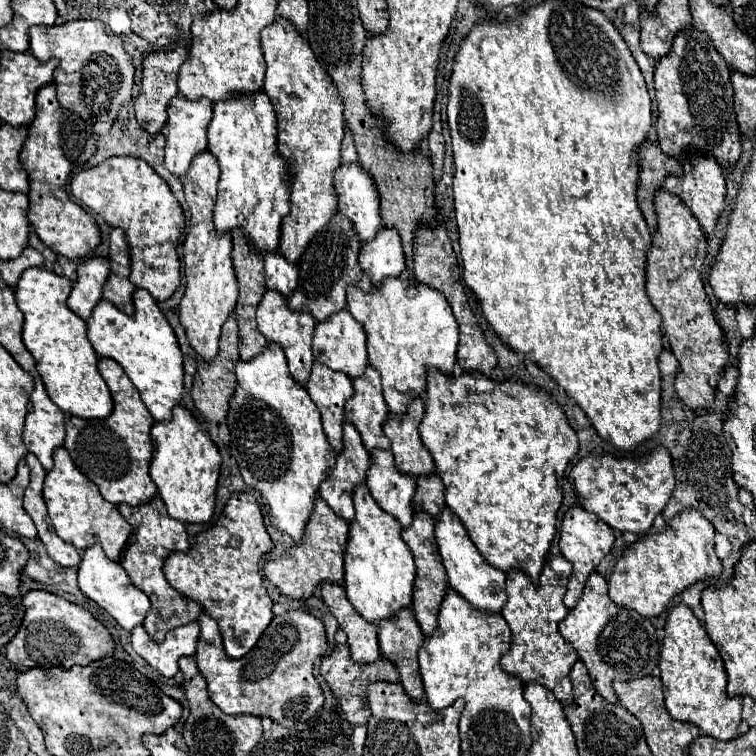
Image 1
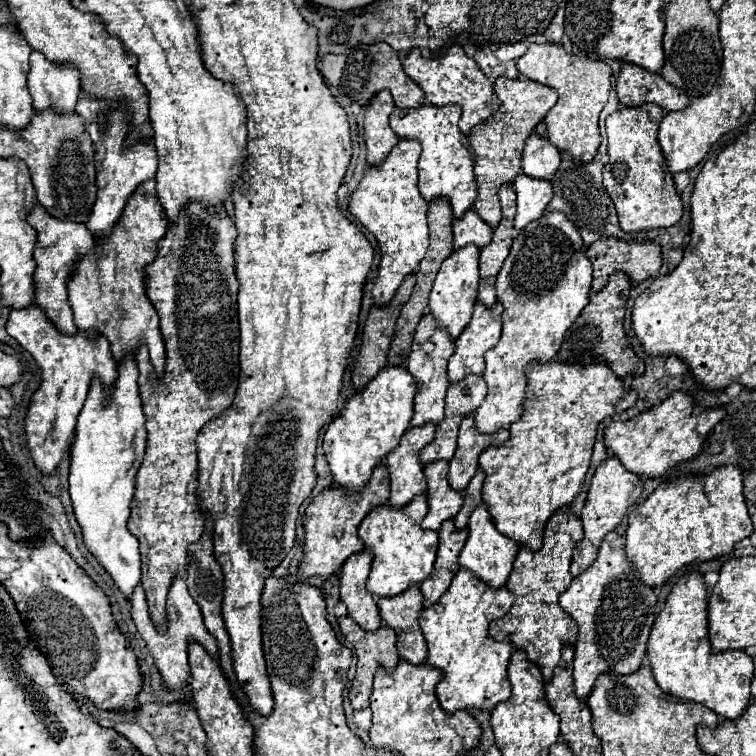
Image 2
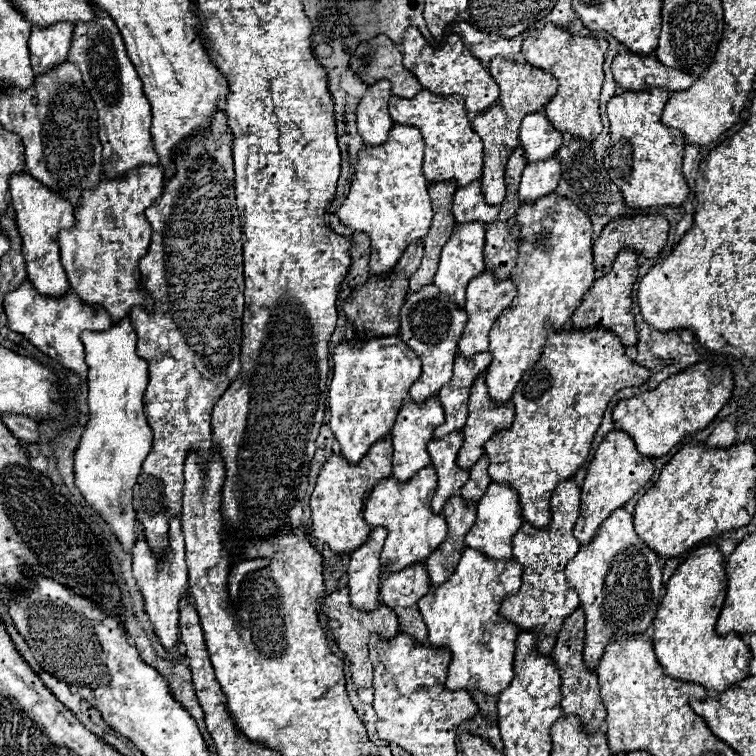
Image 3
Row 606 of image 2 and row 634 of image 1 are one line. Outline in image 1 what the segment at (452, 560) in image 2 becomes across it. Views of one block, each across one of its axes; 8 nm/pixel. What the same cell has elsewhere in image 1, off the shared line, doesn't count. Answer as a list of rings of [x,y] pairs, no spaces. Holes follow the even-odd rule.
[[[414,510],[414,520],[408,528],[402,530],[402,540],[408,544],[414,562],[416,562],[416,580],[414,580],[414,592],[412,592],[412,612],[424,632],[424,636],[432,634],[438,618],[438,610],[444,598],[444,592],[448,588],[446,582],[446,570],[442,568],[442,560],[438,556],[438,548],[434,544],[434,518],[424,510]]]

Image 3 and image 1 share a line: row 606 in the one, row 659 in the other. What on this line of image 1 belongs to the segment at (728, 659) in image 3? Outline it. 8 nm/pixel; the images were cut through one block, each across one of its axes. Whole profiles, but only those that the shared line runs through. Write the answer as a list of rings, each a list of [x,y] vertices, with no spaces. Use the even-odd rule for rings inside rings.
[[[684,602],[676,604],[666,616],[658,668],[664,690],[664,702],[672,718],[692,722],[704,734],[716,740],[732,740],[740,734],[738,724],[742,720],[742,696],[728,698],[722,658],[712,640],[708,638],[700,620]]]

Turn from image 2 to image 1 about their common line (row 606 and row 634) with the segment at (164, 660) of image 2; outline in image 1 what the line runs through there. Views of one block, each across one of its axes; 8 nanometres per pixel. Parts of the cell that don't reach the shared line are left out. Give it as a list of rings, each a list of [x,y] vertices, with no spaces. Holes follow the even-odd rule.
[[[198,620],[170,630],[162,642],[150,640],[144,626],[136,626],[132,630],[132,646],[152,668],[156,668],[166,678],[172,678],[178,672],[178,658],[192,656],[196,652],[198,634]]]

